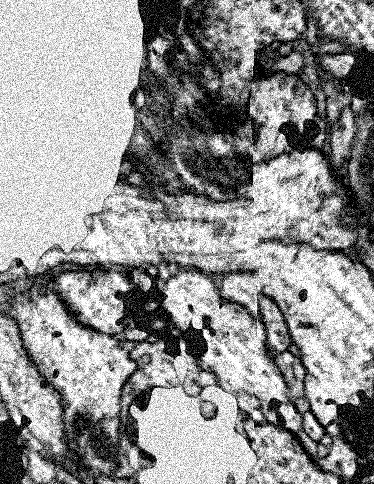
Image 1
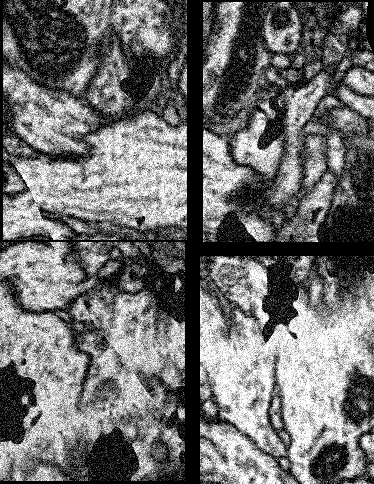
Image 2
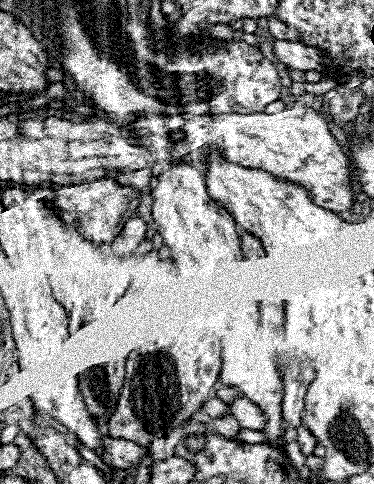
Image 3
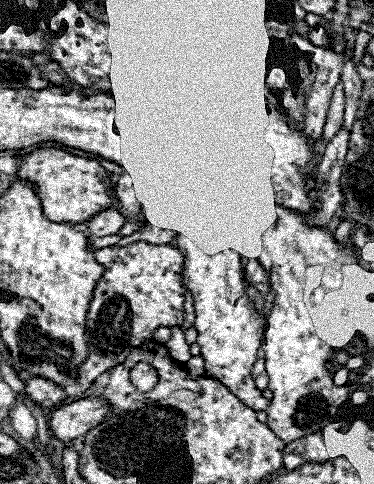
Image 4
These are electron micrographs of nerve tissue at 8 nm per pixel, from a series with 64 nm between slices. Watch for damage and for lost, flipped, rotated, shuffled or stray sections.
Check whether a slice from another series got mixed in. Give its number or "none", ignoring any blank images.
none

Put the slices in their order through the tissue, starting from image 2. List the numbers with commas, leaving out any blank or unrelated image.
2, 4, 1, 3

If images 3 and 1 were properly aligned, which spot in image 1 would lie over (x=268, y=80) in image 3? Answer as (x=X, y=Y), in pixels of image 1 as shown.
(x=306, y=103)

